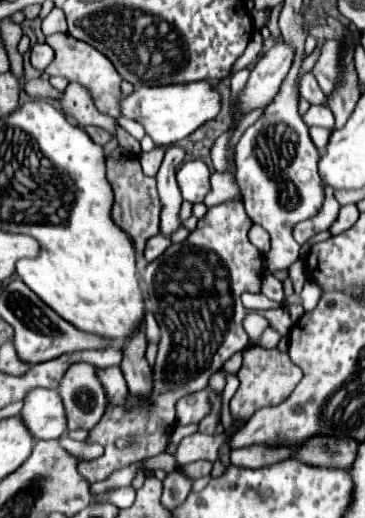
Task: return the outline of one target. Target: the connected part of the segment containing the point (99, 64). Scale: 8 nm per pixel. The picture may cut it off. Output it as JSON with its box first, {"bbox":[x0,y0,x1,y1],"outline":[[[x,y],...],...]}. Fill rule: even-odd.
{"bbox":[45,32,121,118],"outline":[[[59,32],[53,36],[47,36],[47,44],[55,50],[55,58],[53,62],[45,68],[45,72],[49,76],[63,76],[69,82],[79,82],[81,86],[85,86],[91,92],[91,98],[95,102],[95,106],[99,108],[99,112],[109,114],[113,118],[121,116],[119,110],[119,102],[121,102],[121,78],[117,74],[117,70],[113,68],[113,64],[109,62],[109,58],[105,58],[99,50],[95,50],[93,46],[71,38],[71,34]]]}

